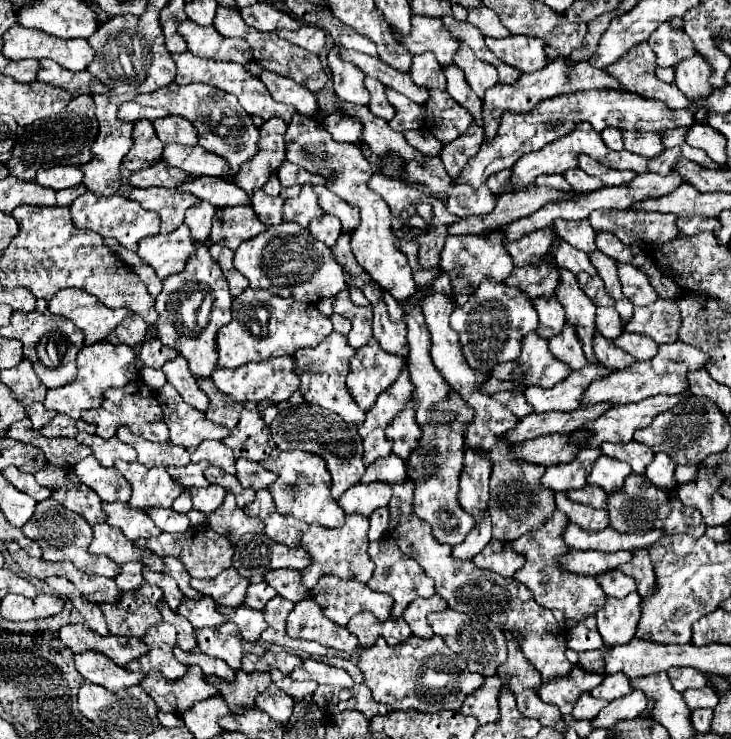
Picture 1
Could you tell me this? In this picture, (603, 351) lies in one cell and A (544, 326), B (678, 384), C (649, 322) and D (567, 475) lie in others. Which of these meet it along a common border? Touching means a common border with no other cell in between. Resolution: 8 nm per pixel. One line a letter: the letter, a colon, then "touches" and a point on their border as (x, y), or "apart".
A: apart
B: touches (625, 367)
C: apart
D: apart

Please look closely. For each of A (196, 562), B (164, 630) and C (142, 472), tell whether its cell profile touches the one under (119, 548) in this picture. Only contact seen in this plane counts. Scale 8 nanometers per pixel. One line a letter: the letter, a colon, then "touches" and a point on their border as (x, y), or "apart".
A: touches (148, 548)
B: apart
C: apart

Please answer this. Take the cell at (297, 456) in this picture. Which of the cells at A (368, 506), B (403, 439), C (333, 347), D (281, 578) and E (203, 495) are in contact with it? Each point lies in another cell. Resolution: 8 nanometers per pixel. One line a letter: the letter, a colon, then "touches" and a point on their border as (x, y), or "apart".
A: touches (340, 507)
B: apart
C: apart
D: apart
E: apart

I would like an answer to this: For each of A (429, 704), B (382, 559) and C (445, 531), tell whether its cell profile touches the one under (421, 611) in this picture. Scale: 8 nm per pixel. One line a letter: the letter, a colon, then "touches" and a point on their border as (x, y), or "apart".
A: touches (422, 637)
B: touches (408, 604)
C: apart

